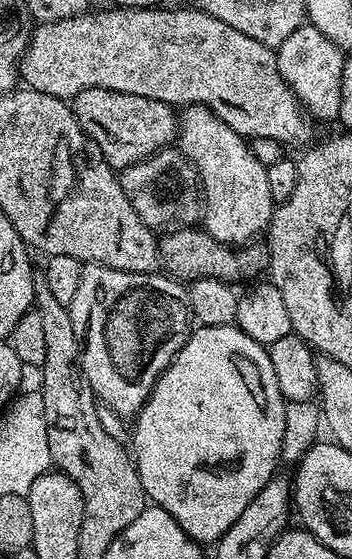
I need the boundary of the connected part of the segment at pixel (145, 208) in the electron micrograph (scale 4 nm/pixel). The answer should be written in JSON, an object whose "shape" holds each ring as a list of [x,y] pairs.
{"shape":[[[170,145],[155,155],[124,168],[119,175],[123,193],[138,217],[154,232],[164,233],[178,227],[192,227],[203,219],[201,180],[192,163],[176,146]]]}

